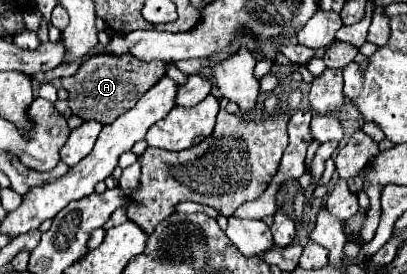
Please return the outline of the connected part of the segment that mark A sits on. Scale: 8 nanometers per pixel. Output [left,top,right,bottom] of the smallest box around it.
[61,57,167,125]

